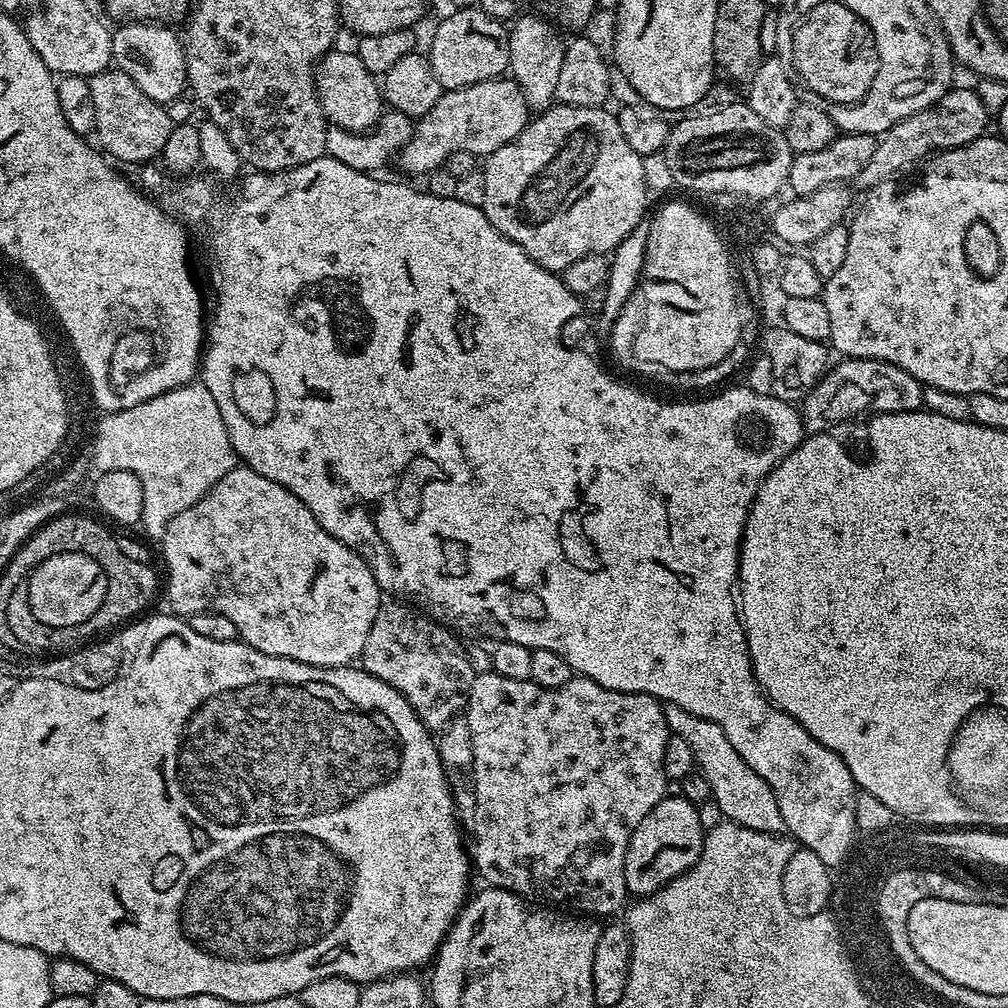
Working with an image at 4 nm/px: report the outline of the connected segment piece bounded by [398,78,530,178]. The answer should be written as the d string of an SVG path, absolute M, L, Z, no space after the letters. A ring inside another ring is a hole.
M512 78L487 80L474 86L441 91L433 108L415 121L410 142L406 142L406 146L399 154L398 165L400 164L402 171L424 178L436 168L444 167L446 158L450 158L450 154L458 154L458 150L466 150L477 158L487 158L491 152L498 150L498 146L506 146L506 142L515 138L527 126L529 119L530 109L526 98Z

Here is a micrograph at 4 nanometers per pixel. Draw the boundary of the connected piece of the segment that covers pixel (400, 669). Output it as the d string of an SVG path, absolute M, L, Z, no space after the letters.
M388 598L380 605L378 614L374 618L374 626L370 626L366 646L360 651L358 660L364 671L394 686L394 690L398 690L398 694L402 694L402 698L410 702L420 721L429 730L443 730L455 716L461 715L467 709L474 675L469 653L460 645L456 635L453 629L433 620L427 614L421 614L415 607L399 599Z

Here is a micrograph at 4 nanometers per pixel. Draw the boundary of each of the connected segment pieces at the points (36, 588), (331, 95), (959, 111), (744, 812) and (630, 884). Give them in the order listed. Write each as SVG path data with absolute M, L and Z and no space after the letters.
M77 552L54 554L38 564L26 580L30 610L47 628L74 627L86 622L102 606L108 593L106 574L94 558Z
M355 51L327 52L317 64L315 73L316 93L324 111L324 119L329 125L344 128L348 132L366 132L379 124L386 108L382 88L377 77L366 70L366 66L362 66L362 58L358 58Z
M953 86L948 89L945 96L938 98L938 102L926 106L926 110L910 114L910 118L902 118L902 122L880 133L874 146L874 155L870 158L870 162L866 162L862 174L856 176L855 187L867 190L878 182L891 180L897 175L895 172L900 172L911 164L919 165L937 152L948 152L952 148L961 148L979 140L989 128L990 113L975 87Z
M664 704L664 717L668 723L668 731L671 735L683 738L684 741L692 747L694 758L696 759L696 767L703 772L704 777L710 782L710 790L712 791L712 800L716 808L721 812L725 821L741 824L750 830L762 830L763 832L774 832L777 834L785 831L784 819L782 818L782 808L778 806L778 798L776 792L770 790L770 786L758 774L754 774L754 770L742 758L742 754L738 754L736 746L730 742L730 738L722 730L720 723L715 724L706 718L698 718L698 714L690 714L690 710L682 710L680 704Z
M665 796L638 822L626 850L624 873L626 886L633 897L654 894L674 878L690 870L702 854L706 824L700 821L701 809L682 797Z

